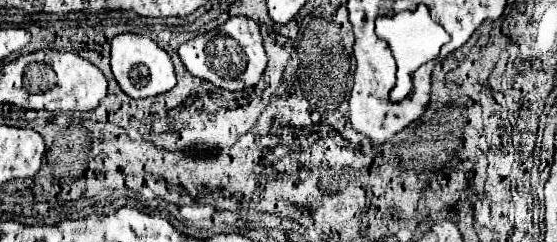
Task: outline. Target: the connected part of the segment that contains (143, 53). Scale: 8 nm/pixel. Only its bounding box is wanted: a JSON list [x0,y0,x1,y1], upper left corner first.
[111,34,177,98]

